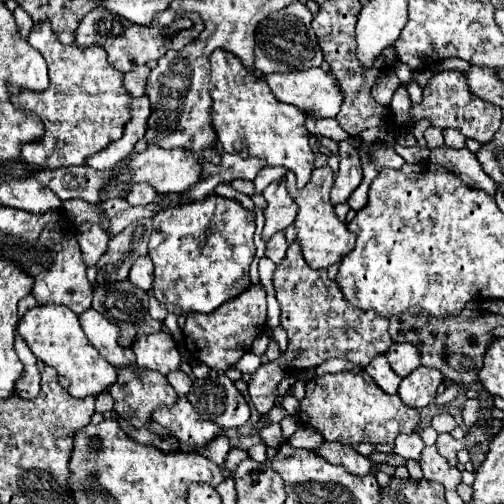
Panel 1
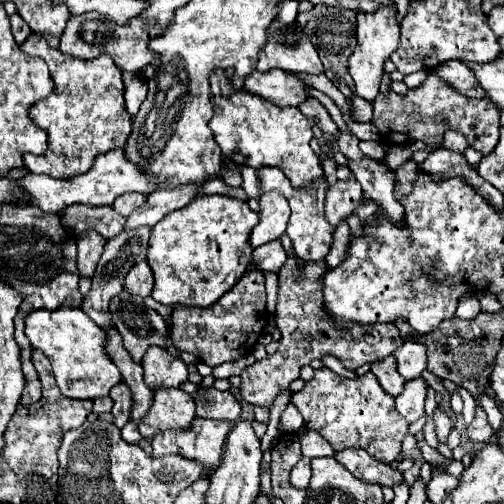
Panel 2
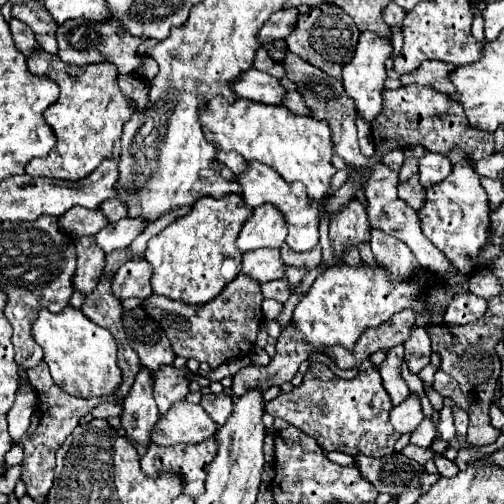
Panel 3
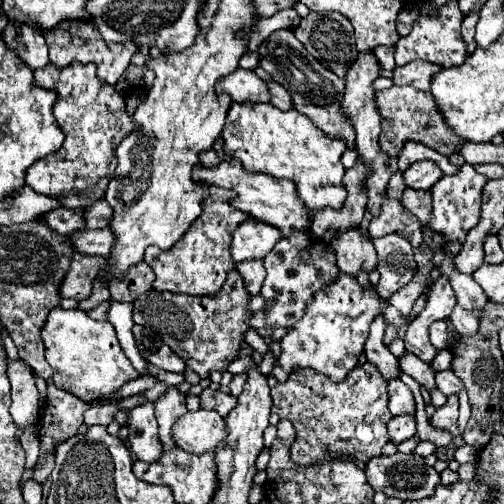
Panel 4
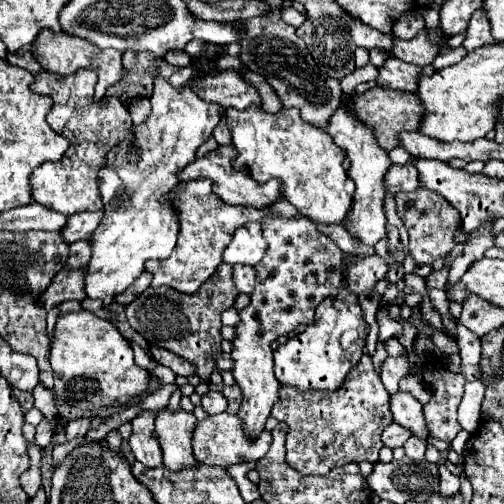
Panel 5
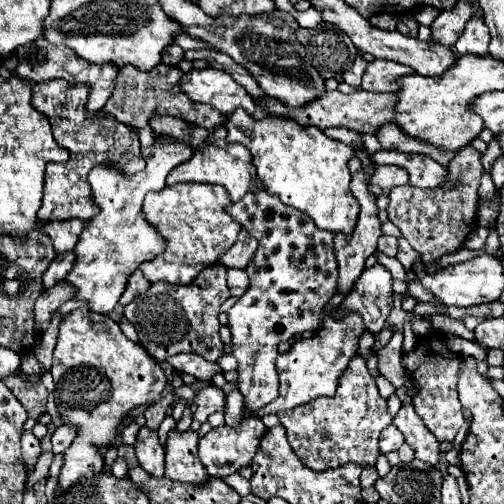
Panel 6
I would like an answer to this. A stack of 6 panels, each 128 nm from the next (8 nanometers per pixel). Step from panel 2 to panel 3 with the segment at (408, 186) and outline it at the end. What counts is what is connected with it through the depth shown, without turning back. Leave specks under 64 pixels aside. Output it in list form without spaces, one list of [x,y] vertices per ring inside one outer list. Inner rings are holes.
[[[412,176],[408,182],[400,182],[400,184],[398,184],[398,196],[400,196],[408,206],[412,206],[414,210],[422,208],[422,204],[424,204],[424,188],[420,188],[418,176]]]

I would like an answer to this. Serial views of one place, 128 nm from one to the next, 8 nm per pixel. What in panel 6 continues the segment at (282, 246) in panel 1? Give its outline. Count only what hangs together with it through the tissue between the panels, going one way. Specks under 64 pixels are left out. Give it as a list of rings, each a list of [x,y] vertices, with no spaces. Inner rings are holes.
[[[232,268],[232,270],[228,270],[228,288],[230,288],[230,294],[232,296],[242,296],[246,290],[248,290],[248,274],[246,274],[246,270],[236,270],[236,268]]]

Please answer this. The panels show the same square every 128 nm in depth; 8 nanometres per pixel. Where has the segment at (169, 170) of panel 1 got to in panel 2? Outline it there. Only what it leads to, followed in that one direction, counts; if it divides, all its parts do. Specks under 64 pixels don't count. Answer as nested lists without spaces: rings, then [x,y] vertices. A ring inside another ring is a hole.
[[[122,148],[106,152],[104,156],[98,156],[94,160],[92,168],[84,176],[74,176],[72,180],[52,180],[48,176],[30,174],[16,182],[18,188],[22,188],[24,192],[28,192],[32,196],[32,200],[30,200],[32,206],[38,206],[40,210],[52,212],[52,214],[64,210],[70,204],[90,204],[90,206],[112,204],[118,196],[122,196],[126,192],[150,194],[152,190],[156,190],[156,184],[160,184],[160,180],[148,180],[148,172],[144,172],[142,168],[136,168],[136,164],[132,164],[124,156]]]

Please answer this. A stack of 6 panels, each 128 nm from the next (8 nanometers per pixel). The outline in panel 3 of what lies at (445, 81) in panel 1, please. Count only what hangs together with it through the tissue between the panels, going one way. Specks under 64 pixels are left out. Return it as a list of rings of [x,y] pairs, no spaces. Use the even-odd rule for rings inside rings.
[[[410,84],[402,86],[398,90],[384,90],[384,106],[380,116],[372,122],[372,140],[374,140],[374,156],[376,160],[382,160],[382,156],[394,148],[394,146],[424,146],[430,152],[438,152],[448,156],[454,146],[460,146],[468,160],[476,162],[482,158],[488,158],[494,154],[494,134],[480,132],[478,128],[472,128],[468,124],[468,118],[464,116],[464,108],[456,104],[448,94],[436,92],[434,88]]]

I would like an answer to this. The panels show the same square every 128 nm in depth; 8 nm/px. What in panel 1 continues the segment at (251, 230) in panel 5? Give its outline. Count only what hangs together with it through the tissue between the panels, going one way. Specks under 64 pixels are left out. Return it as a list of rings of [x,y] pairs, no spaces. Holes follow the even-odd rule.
[[[280,178],[264,188],[264,198],[268,202],[264,216],[266,216],[266,226],[264,226],[264,240],[270,240],[272,234],[288,228],[296,220],[298,204],[288,196],[286,192],[286,180]]]

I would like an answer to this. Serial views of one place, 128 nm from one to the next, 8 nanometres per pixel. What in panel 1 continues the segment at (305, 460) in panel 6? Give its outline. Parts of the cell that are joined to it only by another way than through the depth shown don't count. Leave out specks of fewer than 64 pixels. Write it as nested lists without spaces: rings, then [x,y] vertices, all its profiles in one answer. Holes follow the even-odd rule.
[[[360,370],[358,374],[352,372],[338,372],[338,374],[324,374],[318,378],[312,378],[306,384],[306,398],[300,402],[300,420],[306,426],[312,426],[322,434],[328,442],[340,442],[340,444],[390,444],[394,446],[394,440],[402,432],[412,432],[420,422],[420,412],[416,408],[408,408],[402,404],[400,396],[386,394],[378,388],[372,378]]]

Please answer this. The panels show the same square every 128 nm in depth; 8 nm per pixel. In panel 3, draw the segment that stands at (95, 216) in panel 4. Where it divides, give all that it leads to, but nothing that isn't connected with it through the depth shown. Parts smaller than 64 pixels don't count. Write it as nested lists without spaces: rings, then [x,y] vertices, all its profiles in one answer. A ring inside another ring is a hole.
[[[112,198],[112,200],[106,200],[100,210],[106,214],[106,218],[110,222],[118,222],[120,218],[124,218],[128,214],[128,208],[124,208],[124,200],[120,198]]]

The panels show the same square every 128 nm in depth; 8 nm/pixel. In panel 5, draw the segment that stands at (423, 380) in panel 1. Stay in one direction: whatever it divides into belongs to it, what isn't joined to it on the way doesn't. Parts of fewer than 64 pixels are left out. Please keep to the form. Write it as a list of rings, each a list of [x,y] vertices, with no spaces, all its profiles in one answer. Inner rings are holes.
[[[392,422],[390,426],[386,426],[384,434],[382,434],[382,442],[384,446],[388,448],[398,448],[398,446],[404,446],[404,442],[412,436],[412,432],[408,432],[406,428],[402,428],[400,424]]]

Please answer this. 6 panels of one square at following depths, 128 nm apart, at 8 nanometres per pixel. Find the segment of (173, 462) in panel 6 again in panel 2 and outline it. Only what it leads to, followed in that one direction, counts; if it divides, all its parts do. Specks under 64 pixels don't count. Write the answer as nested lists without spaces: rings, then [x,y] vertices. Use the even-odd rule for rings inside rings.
[[[148,348],[142,360],[144,382],[148,388],[180,388],[182,382],[188,380],[186,364],[172,356],[166,348]]]

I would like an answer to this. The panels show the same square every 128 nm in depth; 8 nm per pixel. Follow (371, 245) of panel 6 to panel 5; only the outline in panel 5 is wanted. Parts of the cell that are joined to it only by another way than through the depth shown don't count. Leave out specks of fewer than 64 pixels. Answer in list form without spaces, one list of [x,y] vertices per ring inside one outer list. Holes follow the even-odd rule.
[[[344,94],[342,104],[332,114],[330,124],[328,124],[328,134],[334,138],[334,142],[338,146],[346,148],[346,156],[352,162],[348,176],[354,180],[356,190],[354,190],[352,208],[346,216],[346,220],[348,220],[346,230],[360,242],[370,242],[374,246],[378,240],[382,240],[386,236],[386,216],[384,216],[382,200],[386,194],[384,176],[386,176],[388,168],[392,166],[392,160],[390,160],[388,152],[384,152],[380,148],[380,144],[376,144],[376,136],[374,136],[372,128],[364,128],[364,124],[360,124],[360,120],[356,120],[356,116],[352,116],[352,112],[348,112],[348,104],[346,104],[348,96],[352,96],[352,94]]]

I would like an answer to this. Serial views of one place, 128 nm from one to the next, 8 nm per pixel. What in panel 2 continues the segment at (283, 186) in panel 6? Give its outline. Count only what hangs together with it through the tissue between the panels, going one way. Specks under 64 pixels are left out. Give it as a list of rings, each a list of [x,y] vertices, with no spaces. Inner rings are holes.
[[[212,72],[210,88],[214,108],[210,130],[226,158],[252,168],[276,166],[288,176],[294,188],[308,186],[312,180],[324,174],[320,168],[320,158],[308,144],[312,138],[312,126],[316,124],[314,118],[304,116],[298,112],[298,108],[276,106],[244,88],[234,90],[232,72]]]

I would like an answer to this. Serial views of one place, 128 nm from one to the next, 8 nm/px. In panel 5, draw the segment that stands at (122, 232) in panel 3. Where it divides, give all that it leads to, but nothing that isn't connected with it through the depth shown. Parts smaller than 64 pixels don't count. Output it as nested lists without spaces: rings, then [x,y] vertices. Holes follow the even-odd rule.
[[[78,240],[70,244],[70,258],[68,258],[68,266],[70,268],[80,268],[84,264],[88,264],[88,256],[90,256],[92,248],[88,244],[88,240]]]

